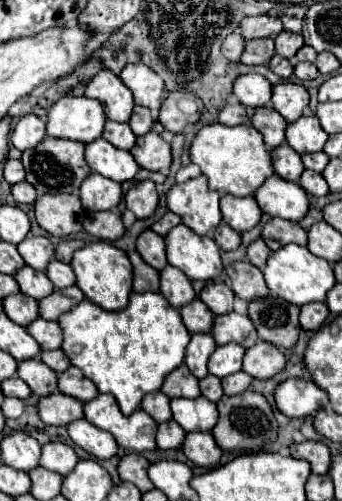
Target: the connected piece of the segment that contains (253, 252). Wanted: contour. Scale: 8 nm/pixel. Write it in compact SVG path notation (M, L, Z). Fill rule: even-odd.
M262 238L254 240L254 242L248 246L248 260L250 260L254 266L264 268L268 256L270 256L270 248L264 244Z

